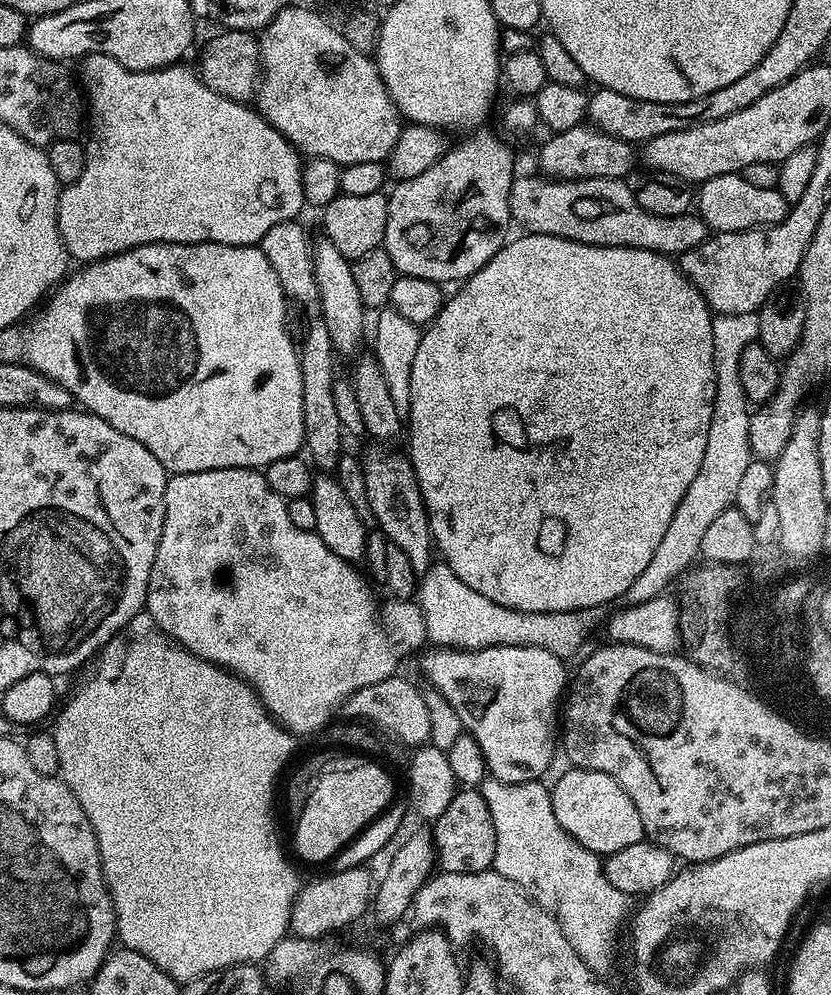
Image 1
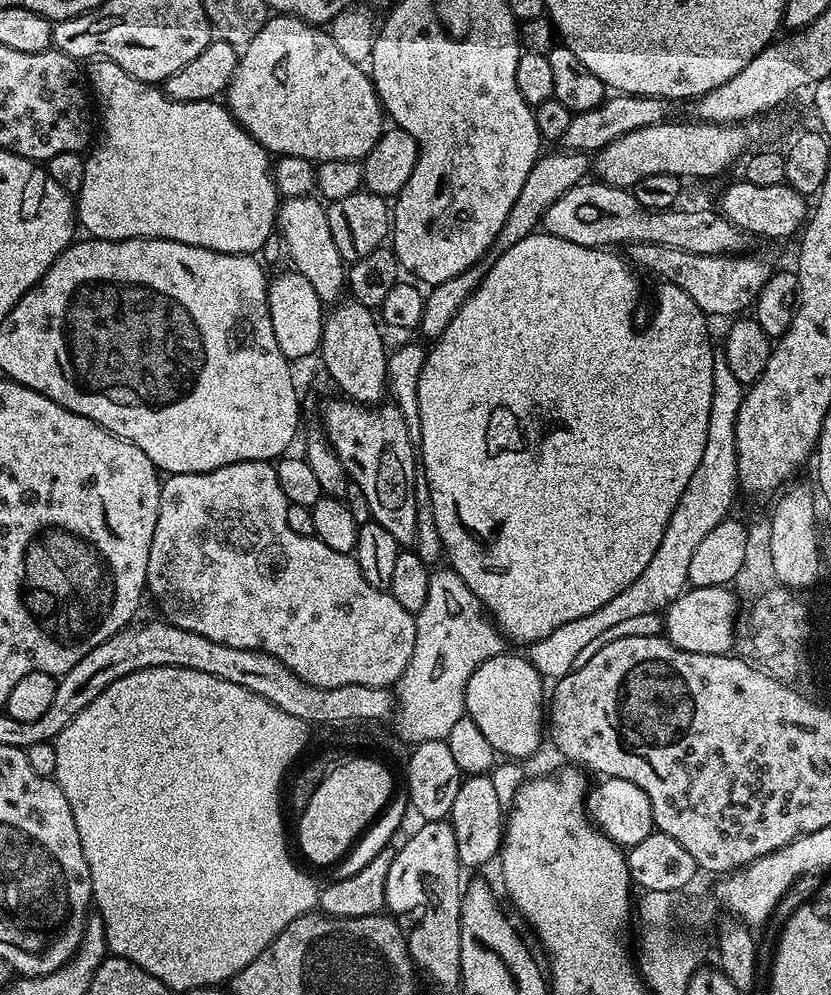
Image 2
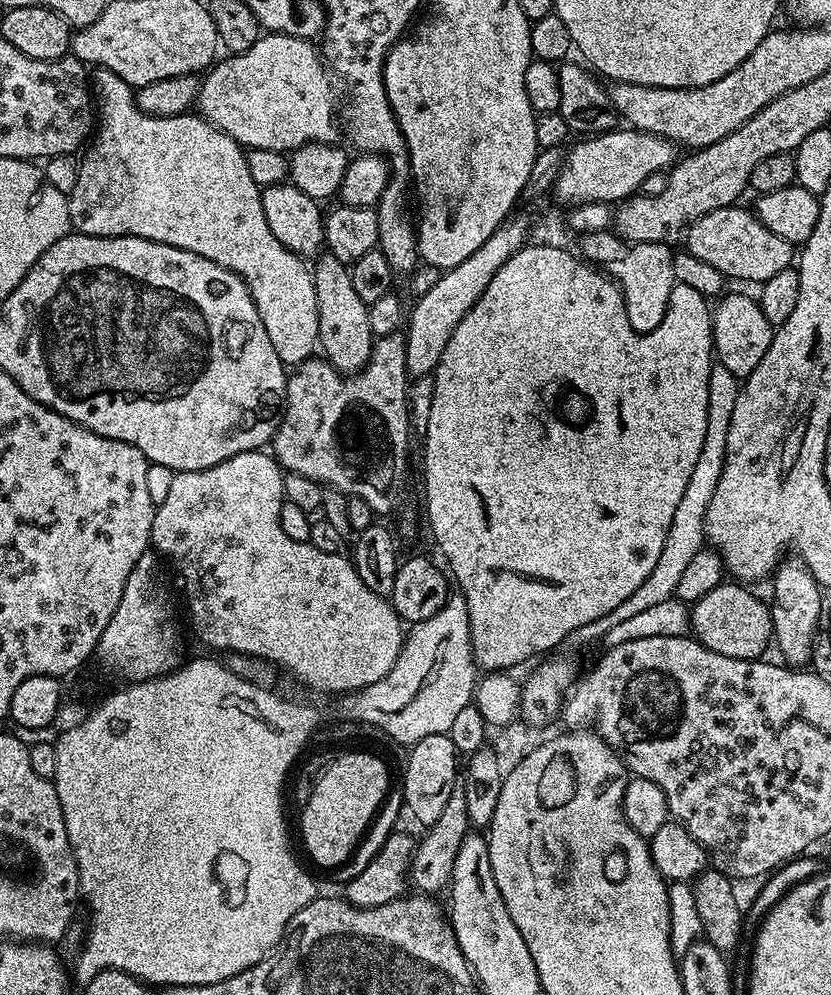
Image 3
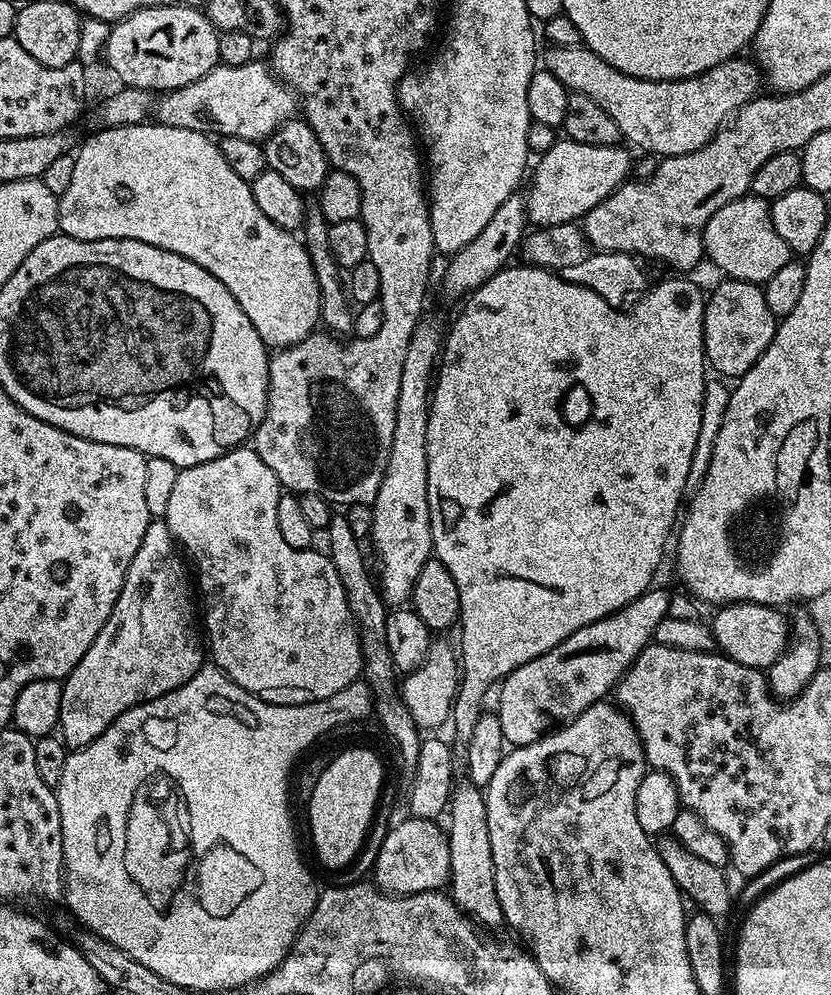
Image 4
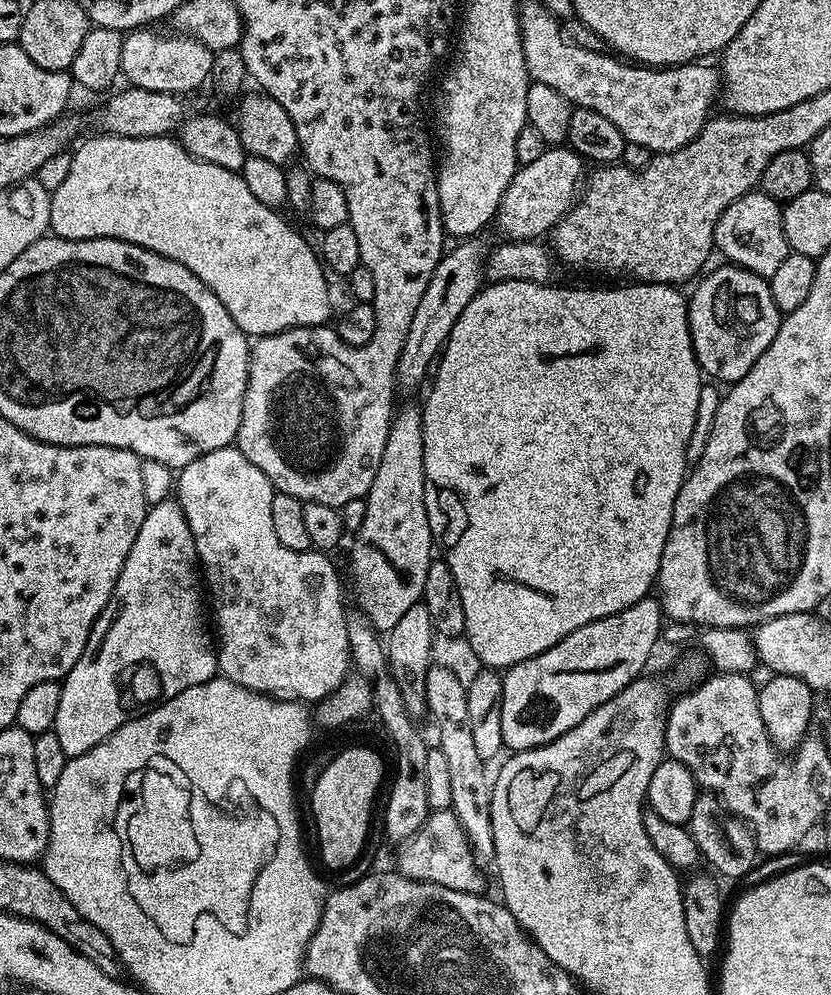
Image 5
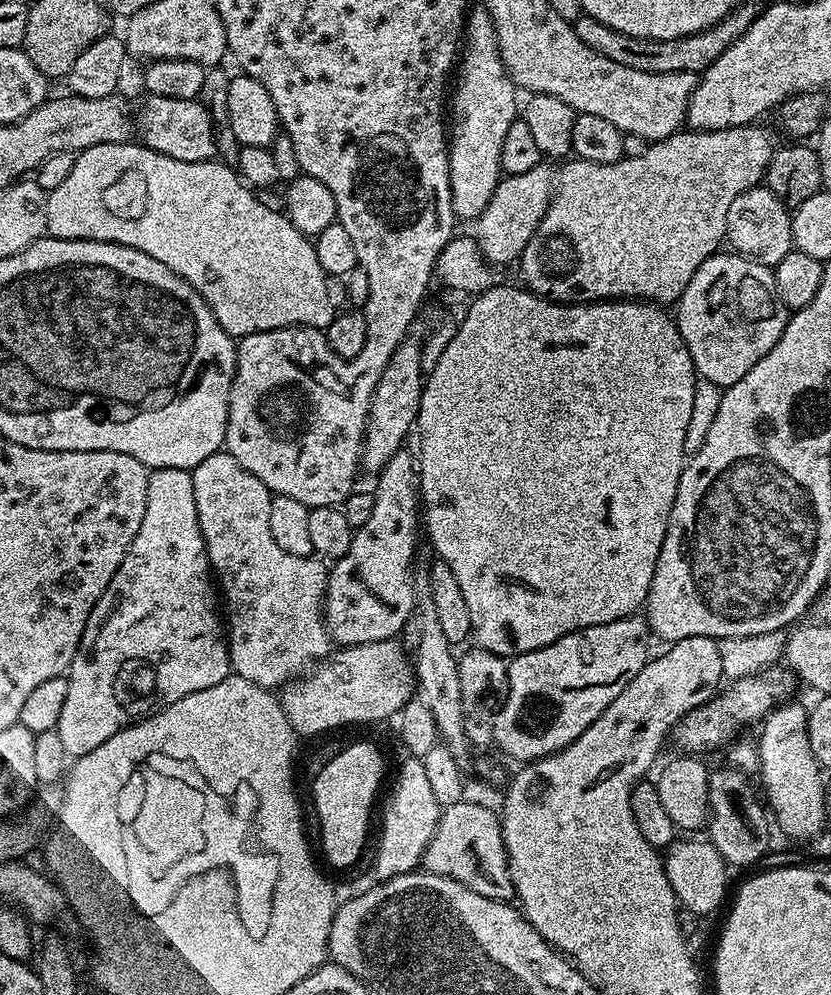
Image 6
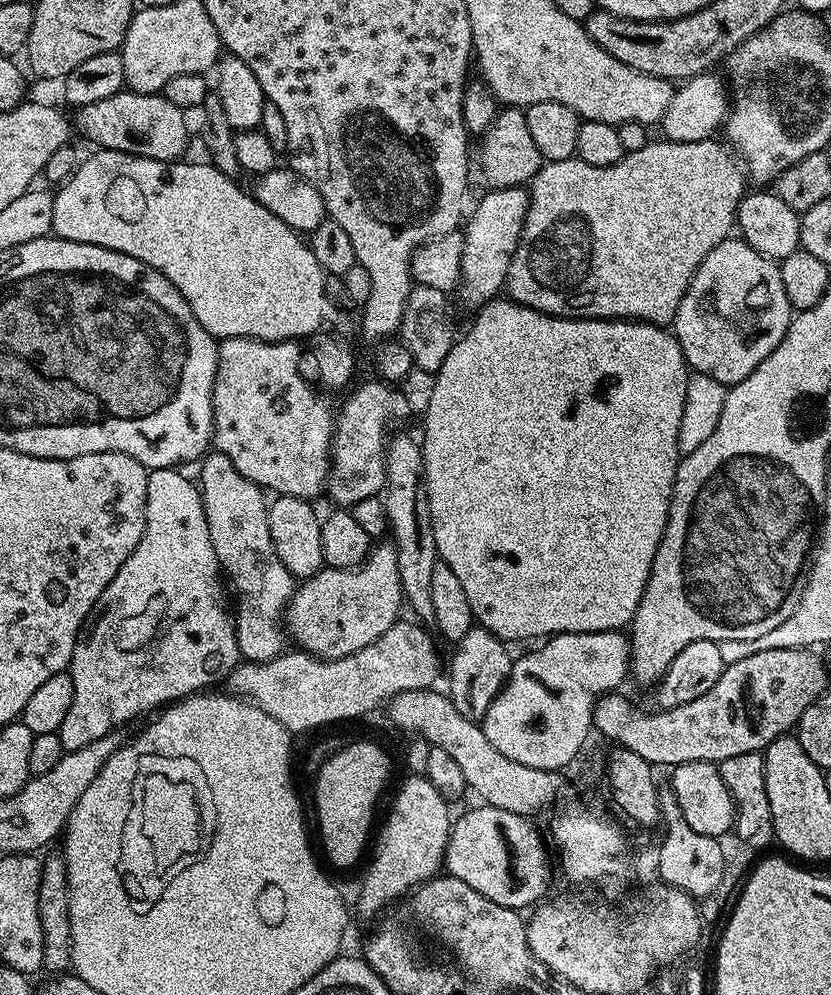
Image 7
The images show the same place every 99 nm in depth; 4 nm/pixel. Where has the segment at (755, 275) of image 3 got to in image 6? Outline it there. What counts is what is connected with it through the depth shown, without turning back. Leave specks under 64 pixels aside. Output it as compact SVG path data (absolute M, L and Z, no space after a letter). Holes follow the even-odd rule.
M766 186L751 188L738 194L738 198L734 198L734 203L730 205L730 211L726 214L726 230L728 231L727 243L739 255L746 256L750 260L757 260L759 264L774 266L778 262L782 262L782 258L786 258L786 254L793 251L794 248L792 243L792 212L788 205L780 201Z

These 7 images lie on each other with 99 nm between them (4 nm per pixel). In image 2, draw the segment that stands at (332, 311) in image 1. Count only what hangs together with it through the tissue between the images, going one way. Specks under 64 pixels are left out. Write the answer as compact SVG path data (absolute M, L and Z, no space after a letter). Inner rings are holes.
M312 194L281 199L276 210L275 231L286 256L292 259L291 267L314 286L314 294L318 294L321 305L335 305L346 292L346 261L338 254L338 246L334 246L330 235L327 207Z

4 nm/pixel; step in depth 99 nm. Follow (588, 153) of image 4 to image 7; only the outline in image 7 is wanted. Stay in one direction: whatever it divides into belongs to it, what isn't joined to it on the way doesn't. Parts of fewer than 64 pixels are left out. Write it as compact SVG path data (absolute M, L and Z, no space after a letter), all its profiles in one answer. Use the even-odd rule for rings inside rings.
M527 187L494 188L485 193L477 202L472 217L470 212L462 228L464 241L458 293L460 292L466 303L476 304L475 306L483 306L501 295L508 279L512 255L520 241L524 219L528 213Z

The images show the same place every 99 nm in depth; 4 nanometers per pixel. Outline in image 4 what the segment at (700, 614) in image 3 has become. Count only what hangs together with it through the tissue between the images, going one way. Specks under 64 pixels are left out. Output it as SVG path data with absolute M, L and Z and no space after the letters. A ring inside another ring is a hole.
M726 604L717 607L715 612L716 617L710 620L713 641L723 655L728 656L731 660L738 662L742 666L766 670L788 647L790 620L787 615L784 617L780 613L783 611L777 610L775 607L766 604Z

